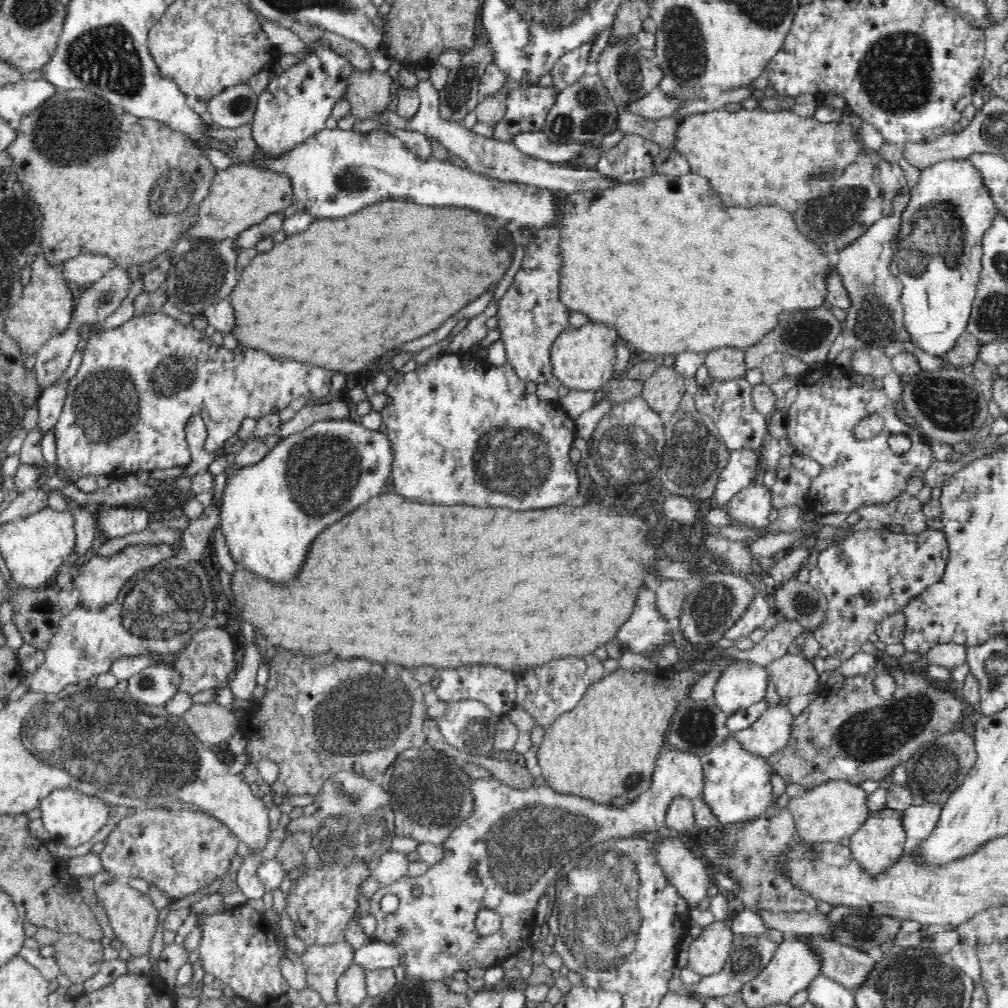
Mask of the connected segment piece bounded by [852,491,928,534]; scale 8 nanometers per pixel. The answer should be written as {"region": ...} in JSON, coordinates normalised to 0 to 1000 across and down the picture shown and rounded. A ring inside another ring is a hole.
{"region":[[[897,487],[883,498],[855,499],[845,507],[855,516],[875,516],[880,522],[893,520],[896,528],[911,530],[921,524],[914,501],[909,492]]]}

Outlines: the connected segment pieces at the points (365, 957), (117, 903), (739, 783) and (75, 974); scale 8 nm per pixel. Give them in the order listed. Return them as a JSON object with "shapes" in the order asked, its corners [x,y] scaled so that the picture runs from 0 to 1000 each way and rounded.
{"shapes":[[[[368,933],[352,942],[350,955],[363,964],[379,960],[391,960],[397,956],[398,943],[390,937]]],[[[118,872],[95,881],[94,884],[95,893],[105,903],[114,930],[124,937],[126,948],[131,950],[148,949],[156,914],[158,913],[158,905],[149,890]]],[[[727,731],[695,750],[697,761],[697,793],[716,817],[746,814],[765,799],[767,765],[761,754],[738,744]]],[[[63,925],[53,938],[60,965],[65,966],[74,977],[81,976],[94,967],[103,954],[99,948],[95,948],[102,944],[103,938],[99,933],[93,935],[75,926]]]]}

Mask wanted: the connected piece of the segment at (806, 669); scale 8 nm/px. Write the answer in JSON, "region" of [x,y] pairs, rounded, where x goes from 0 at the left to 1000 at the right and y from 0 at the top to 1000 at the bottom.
{"region":[[[781,648],[768,655],[760,664],[770,682],[770,690],[775,692],[773,700],[782,701],[779,696],[784,696],[784,692],[809,688],[813,669],[807,657],[794,650]]]}

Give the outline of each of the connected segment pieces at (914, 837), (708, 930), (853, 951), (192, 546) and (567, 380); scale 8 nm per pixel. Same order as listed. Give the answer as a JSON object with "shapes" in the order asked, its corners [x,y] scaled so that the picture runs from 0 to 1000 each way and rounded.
{"shapes":[[[[917,797],[905,799],[893,806],[895,819],[899,826],[899,842],[905,841],[911,834],[917,833],[929,819],[934,800]]],[[[707,913],[684,938],[682,958],[694,968],[716,962],[725,945],[727,925],[720,914]]],[[[793,927],[790,930],[793,933],[797,933],[811,946],[813,955],[813,964],[843,981],[850,979],[867,958],[868,953],[861,945],[855,944],[845,938],[839,938],[833,935],[827,935],[814,927]]],[[[220,493],[214,496],[214,500],[202,503],[199,511],[188,516],[188,521],[182,526],[179,542],[185,549],[188,549],[189,555],[198,556],[200,554],[202,543],[206,542],[208,532],[219,518],[219,502]]],[[[583,319],[554,332],[546,347],[550,373],[565,387],[591,388],[609,373],[611,367],[610,334],[598,320]]]]}

